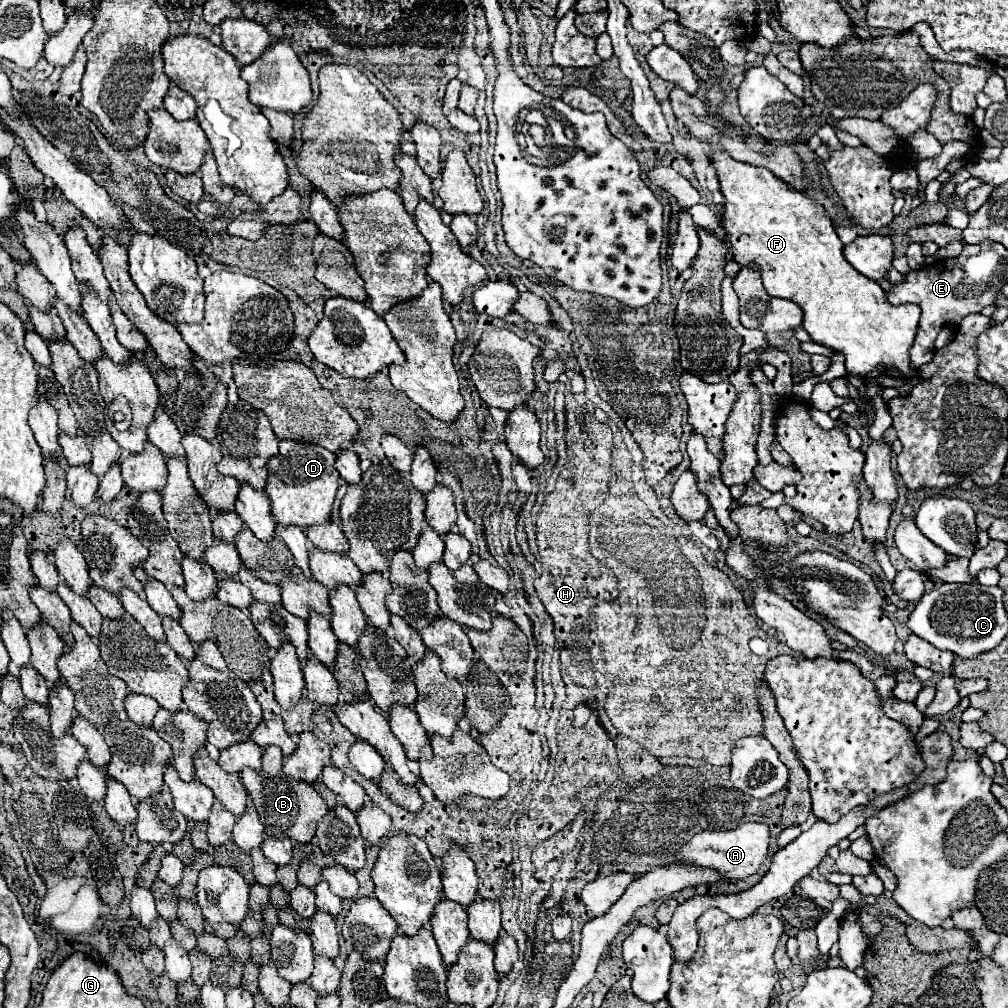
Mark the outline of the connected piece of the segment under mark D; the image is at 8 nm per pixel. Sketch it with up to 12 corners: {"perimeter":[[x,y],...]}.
{"perimeter":[[280,441],[266,463],[278,523],[330,519],[334,453]]}

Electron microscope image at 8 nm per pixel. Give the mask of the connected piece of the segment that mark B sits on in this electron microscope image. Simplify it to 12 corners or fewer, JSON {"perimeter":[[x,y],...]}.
{"perimeter":[[280,747],[240,773],[270,837],[308,843],[328,807]]}

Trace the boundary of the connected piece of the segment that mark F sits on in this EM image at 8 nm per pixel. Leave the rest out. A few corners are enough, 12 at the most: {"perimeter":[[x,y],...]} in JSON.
{"perimeter":[[712,145],[730,259],[848,373],[908,395],[920,307],[842,255],[824,207]]}

